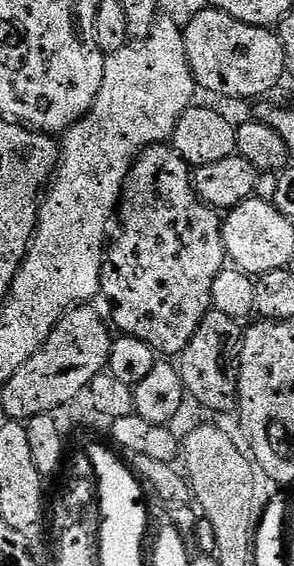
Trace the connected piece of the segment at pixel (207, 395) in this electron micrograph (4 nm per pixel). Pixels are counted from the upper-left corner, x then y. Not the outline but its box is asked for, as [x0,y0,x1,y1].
[179,309,243,414]

